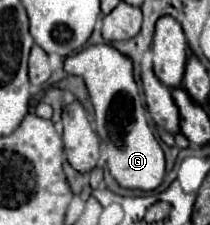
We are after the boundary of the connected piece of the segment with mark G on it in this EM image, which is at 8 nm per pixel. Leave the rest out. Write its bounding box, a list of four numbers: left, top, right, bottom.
[63,44,165,190]

